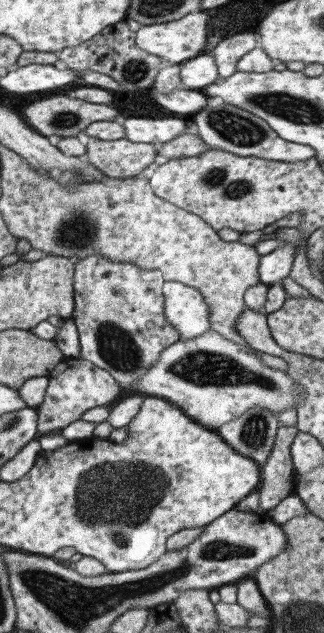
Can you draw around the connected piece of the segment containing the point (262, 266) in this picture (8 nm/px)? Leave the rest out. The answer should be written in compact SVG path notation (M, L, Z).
M280 244L268 254L261 255L258 262L259 284L271 286L279 283L281 279L288 276L296 253L293 244Z

